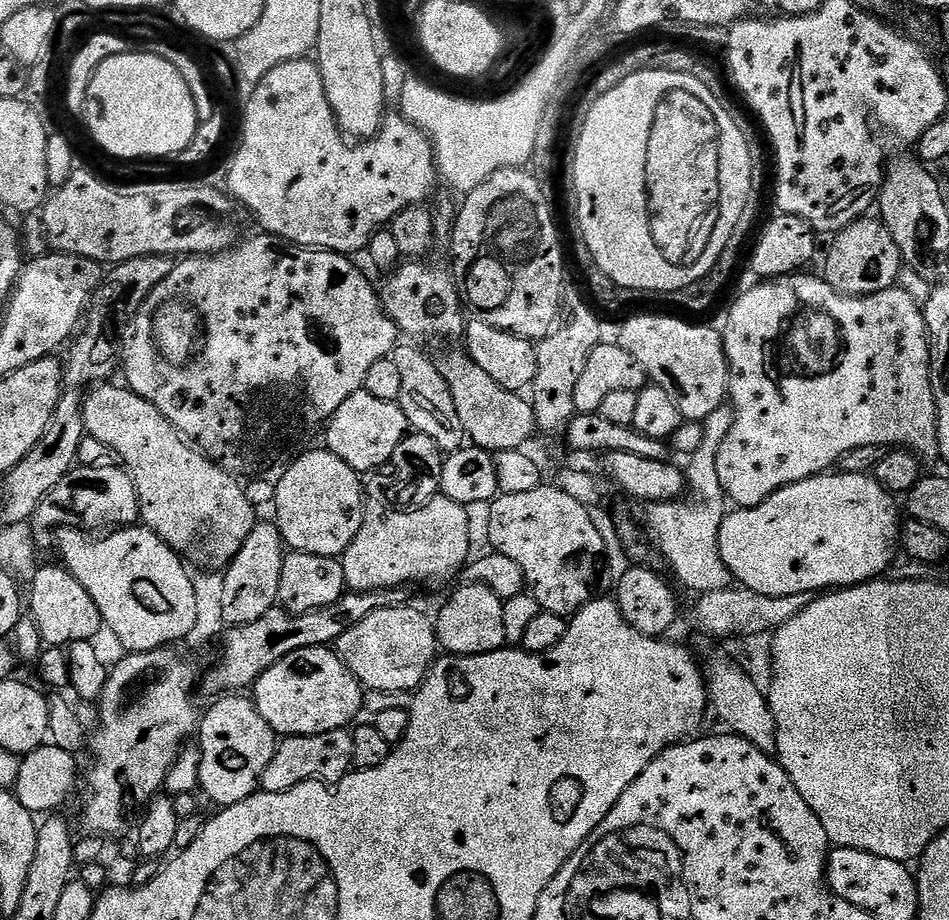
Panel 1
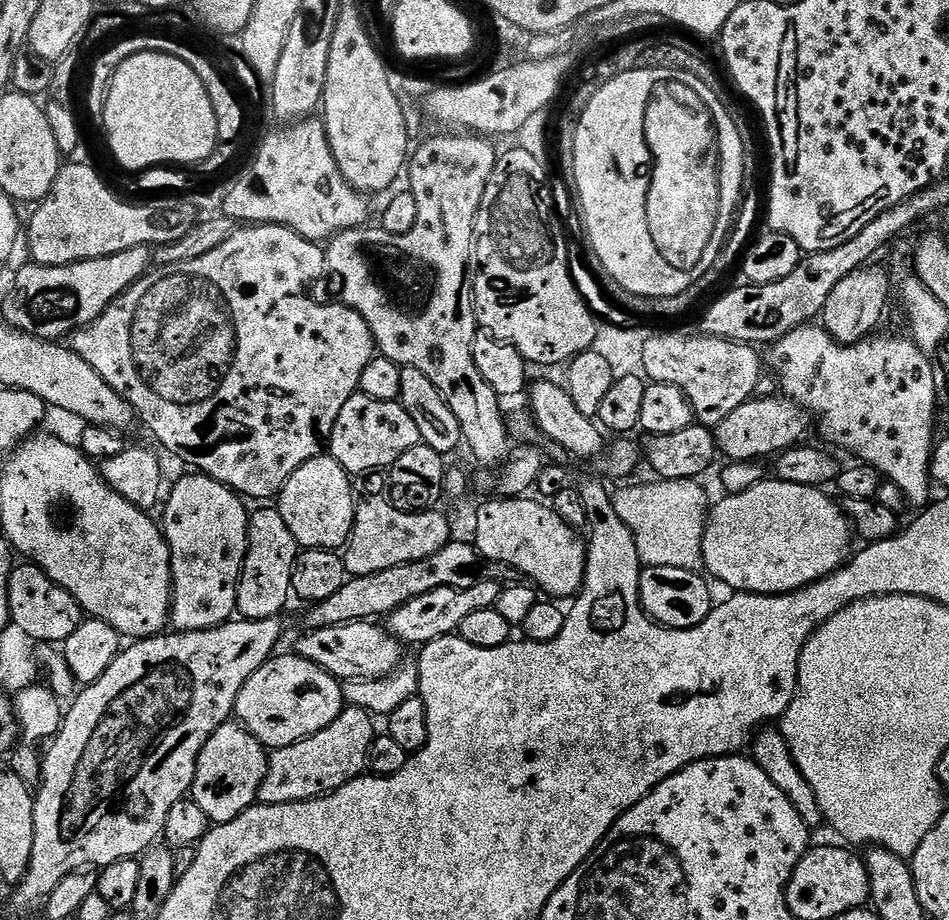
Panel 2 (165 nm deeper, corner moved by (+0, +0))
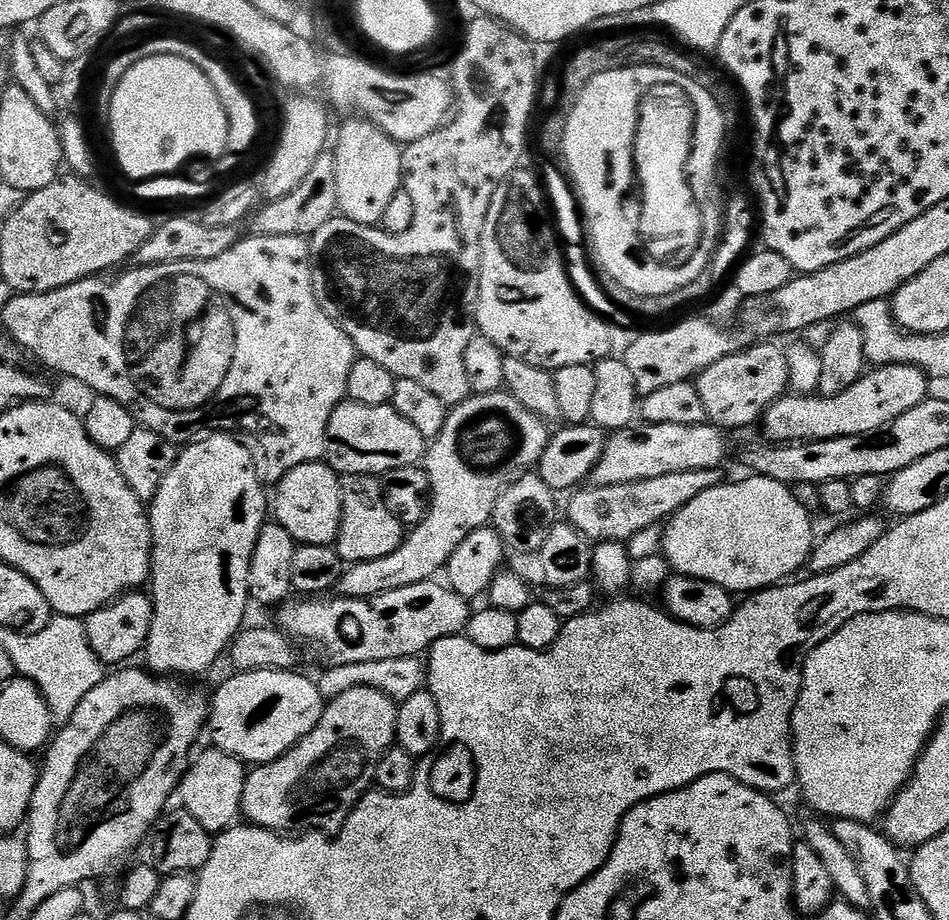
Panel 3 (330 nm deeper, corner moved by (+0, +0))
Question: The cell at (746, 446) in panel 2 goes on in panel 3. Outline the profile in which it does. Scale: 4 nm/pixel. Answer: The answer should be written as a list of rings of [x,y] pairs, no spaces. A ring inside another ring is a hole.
[[[886,365],[865,371],[850,390],[842,390],[842,394],[837,396],[785,394],[769,404],[764,412],[762,425],[768,435],[765,437],[777,444],[799,444],[870,434],[874,430],[882,430],[882,426],[894,422],[894,418],[902,418],[906,410],[914,410],[914,406],[929,399],[928,383],[929,377],[925,372],[912,365]]]

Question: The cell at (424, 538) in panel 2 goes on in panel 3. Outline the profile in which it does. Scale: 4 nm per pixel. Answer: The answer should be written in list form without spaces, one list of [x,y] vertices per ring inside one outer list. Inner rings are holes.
[[[344,476],[342,480],[342,522],[334,545],[345,565],[361,564],[394,554],[404,541],[406,528],[396,513],[384,505],[384,489],[375,476]]]

